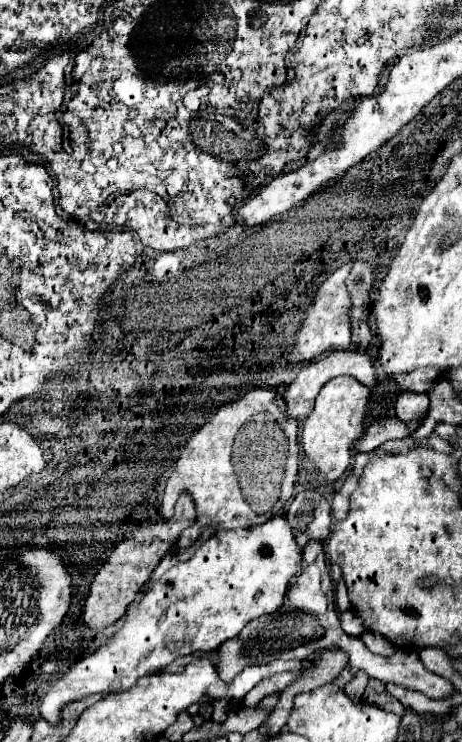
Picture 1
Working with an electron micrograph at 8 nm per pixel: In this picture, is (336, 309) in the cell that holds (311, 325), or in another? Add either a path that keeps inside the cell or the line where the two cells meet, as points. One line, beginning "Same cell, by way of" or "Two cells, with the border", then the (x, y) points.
Same cell, by way of (312, 318)

